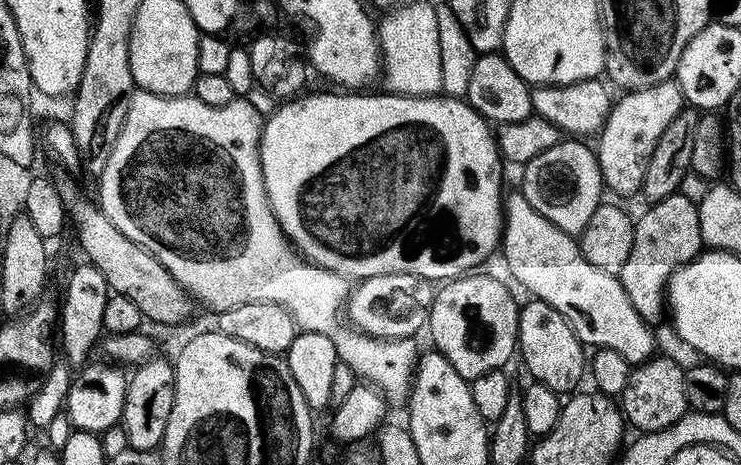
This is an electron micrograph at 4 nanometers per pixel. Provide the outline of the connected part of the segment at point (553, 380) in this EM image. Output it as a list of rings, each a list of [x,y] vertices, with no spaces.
[[[529,299],[520,310],[520,338],[518,341],[519,359],[524,359],[531,379],[537,384],[545,384],[557,394],[572,394],[581,387],[580,379],[586,376],[586,348],[574,334],[574,330],[546,302]]]

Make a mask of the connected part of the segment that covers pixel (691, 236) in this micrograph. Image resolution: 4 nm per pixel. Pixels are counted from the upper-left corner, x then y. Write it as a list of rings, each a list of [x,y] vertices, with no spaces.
[[[682,195],[667,196],[662,202],[645,207],[645,212],[635,221],[634,246],[626,266],[620,271],[620,281],[634,302],[634,310],[643,320],[656,322],[666,312],[668,280],[684,264],[689,264],[705,247],[700,225],[700,209],[690,198]]]

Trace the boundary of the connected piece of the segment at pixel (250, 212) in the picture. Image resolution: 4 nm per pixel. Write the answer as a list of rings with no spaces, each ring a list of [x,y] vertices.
[[[143,90],[133,91],[132,98],[128,102],[128,113],[120,131],[120,139],[116,141],[116,145],[112,147],[112,152],[108,155],[107,167],[98,176],[98,180],[100,180],[99,206],[106,214],[106,218],[110,218],[110,222],[114,222],[114,226],[118,226],[118,230],[122,230],[122,234],[126,234],[126,238],[130,238],[134,242],[138,242],[138,246],[150,250],[150,254],[154,254],[154,258],[158,258],[158,262],[162,262],[162,266],[166,266],[166,270],[170,270],[170,274],[188,291],[189,296],[195,298],[199,303],[201,300],[202,303],[216,308],[215,310],[223,310],[234,306],[242,306],[246,302],[278,302],[278,306],[290,310],[290,314],[296,319],[297,329],[306,332],[317,332],[332,339],[336,347],[336,353],[342,363],[354,369],[361,381],[375,384],[384,393],[384,398],[389,405],[403,405],[407,401],[408,393],[412,390],[412,377],[418,359],[415,344],[417,341],[412,338],[400,340],[376,339],[342,322],[342,313],[345,311],[345,305],[348,302],[350,293],[349,281],[343,276],[334,274],[325,268],[320,268],[304,259],[289,244],[288,237],[280,229],[276,215],[272,212],[264,186],[264,179],[262,178],[262,170],[260,169],[261,127],[262,114],[247,98],[234,99],[226,106],[206,106],[206,102],[198,102],[198,98],[191,94],[187,96],[159,96],[153,92]]]

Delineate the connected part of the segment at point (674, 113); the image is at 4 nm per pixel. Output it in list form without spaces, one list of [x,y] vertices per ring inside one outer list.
[[[675,79],[663,80],[649,88],[634,88],[623,93],[624,96],[615,101],[606,118],[604,127],[598,133],[600,145],[595,145],[596,160],[600,163],[600,173],[604,179],[607,191],[617,192],[620,196],[628,196],[631,192],[634,194],[640,192],[640,187],[646,174],[646,166],[650,162],[650,154],[654,154],[654,146],[662,138],[666,126],[678,116],[680,112],[685,111],[686,101],[684,95],[680,93],[679,86],[676,85]]]

